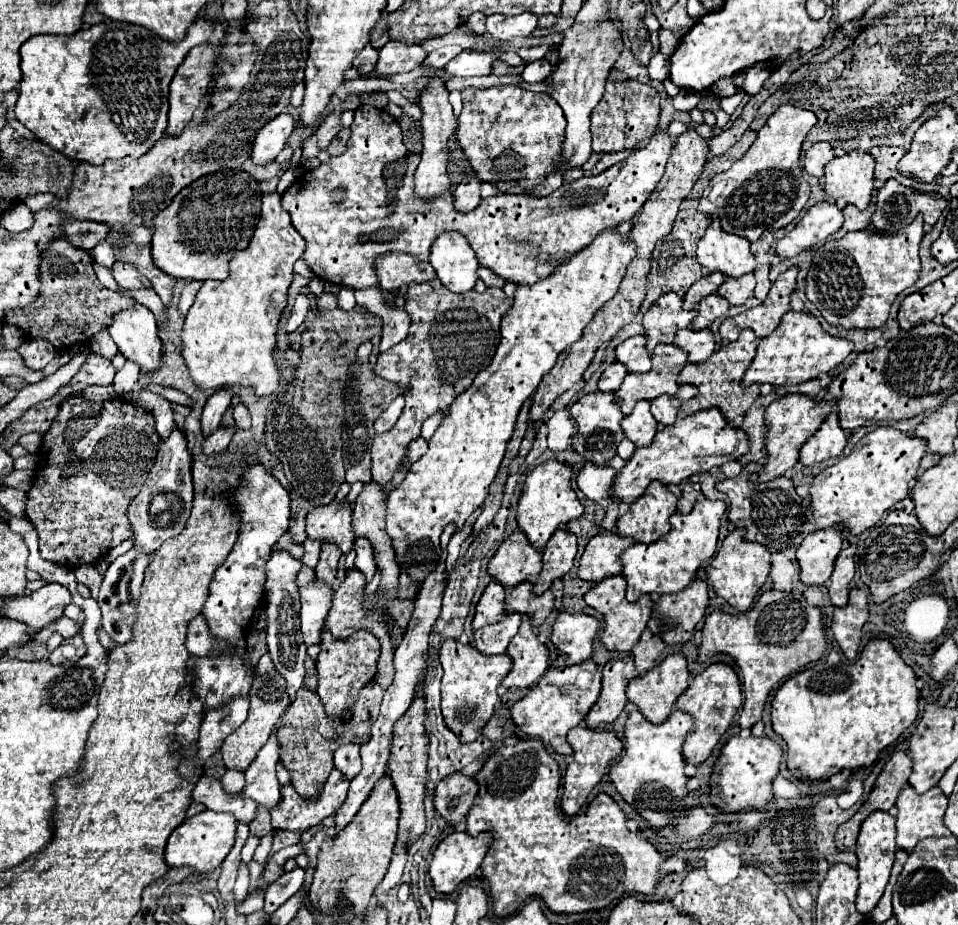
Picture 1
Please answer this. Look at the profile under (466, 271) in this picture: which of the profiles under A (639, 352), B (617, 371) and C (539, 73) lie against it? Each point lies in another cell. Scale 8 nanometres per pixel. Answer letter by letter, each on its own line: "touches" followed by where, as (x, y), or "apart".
A: apart
B: apart
C: apart

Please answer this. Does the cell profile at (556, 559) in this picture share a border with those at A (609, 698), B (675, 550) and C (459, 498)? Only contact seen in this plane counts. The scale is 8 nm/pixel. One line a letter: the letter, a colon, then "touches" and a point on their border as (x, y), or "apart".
A: apart
B: apart
C: apart

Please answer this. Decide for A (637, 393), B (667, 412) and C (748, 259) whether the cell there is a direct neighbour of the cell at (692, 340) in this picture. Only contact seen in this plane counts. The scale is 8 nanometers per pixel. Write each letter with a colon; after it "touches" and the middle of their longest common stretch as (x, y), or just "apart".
A: touches (683, 351)
B: apart
C: apart

